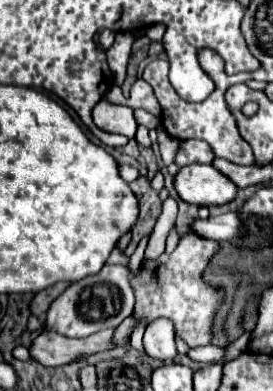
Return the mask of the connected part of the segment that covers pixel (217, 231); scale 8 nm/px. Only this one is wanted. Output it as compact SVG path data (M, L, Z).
M226 213L226 215L218 215L218 217L208 217L208 219L194 219L190 223L190 227L194 229L196 235L202 235L202 237L208 237L214 241L224 239L228 243L234 243L234 239L242 231L238 213Z

